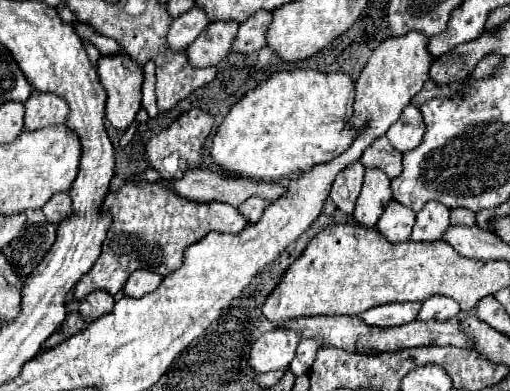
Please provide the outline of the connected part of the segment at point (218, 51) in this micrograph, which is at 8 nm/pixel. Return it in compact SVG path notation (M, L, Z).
M213 21L199 37L185 49L191 67L211 67L217 65L231 49L235 33L239 29L237 21Z

